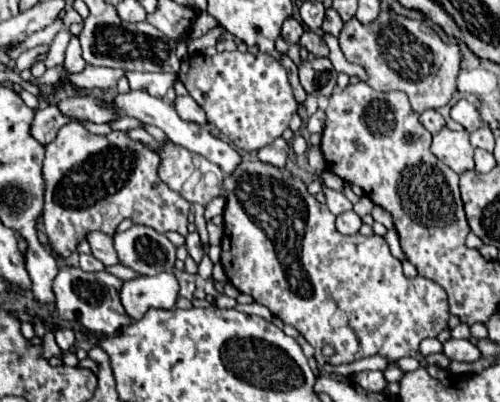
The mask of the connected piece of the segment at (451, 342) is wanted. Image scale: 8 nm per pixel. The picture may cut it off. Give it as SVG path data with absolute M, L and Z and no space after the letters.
M448 339L444 343L444 355L452 361L476 361L480 357L480 351L474 343L464 339Z

